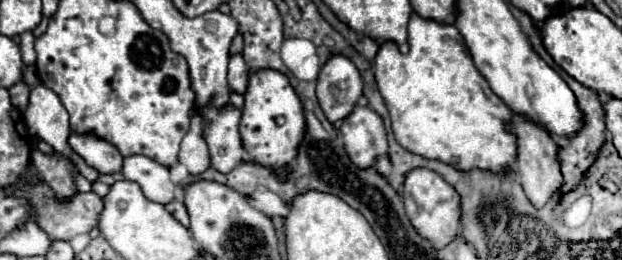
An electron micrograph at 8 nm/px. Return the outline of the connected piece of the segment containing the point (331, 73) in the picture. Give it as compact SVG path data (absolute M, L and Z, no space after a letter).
M343 55L331 57L317 77L317 99L329 123L343 121L361 95L363 81L357 67Z

